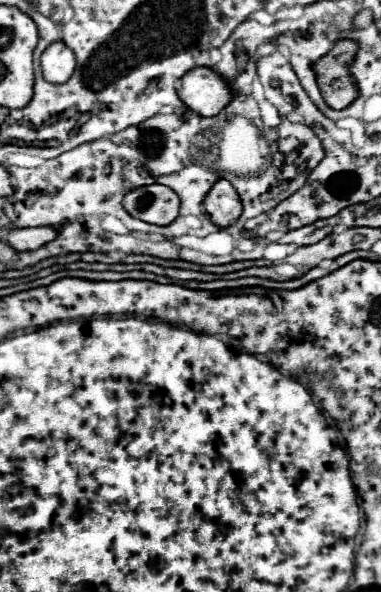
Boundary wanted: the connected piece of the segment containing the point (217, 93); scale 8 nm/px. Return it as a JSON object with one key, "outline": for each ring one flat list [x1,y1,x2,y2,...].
{"outline":[[202,66,202,68,194,68,194,70,186,72,186,76,182,76,182,88,178,90,178,96,196,114,200,114,200,116,216,116,220,110,224,110,230,104,232,88,216,70]]}

